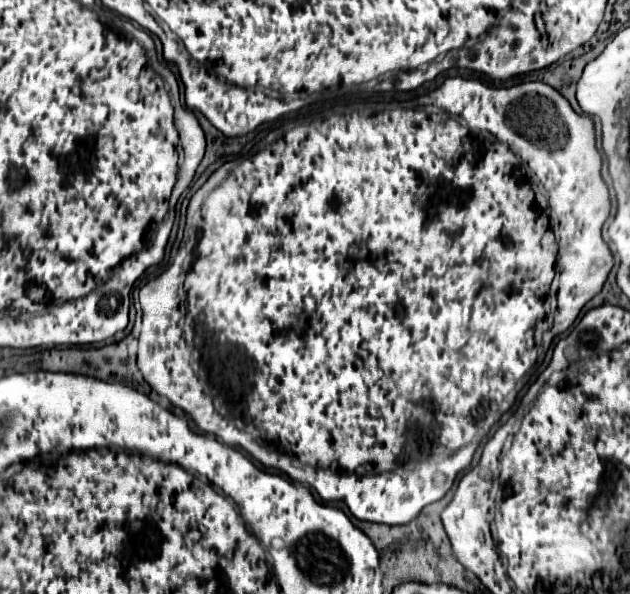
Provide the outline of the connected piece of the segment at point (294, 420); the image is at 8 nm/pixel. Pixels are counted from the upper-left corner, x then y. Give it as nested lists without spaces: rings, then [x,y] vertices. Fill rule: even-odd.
[[[448,77],[436,91],[422,97],[422,107],[390,109],[376,115],[360,113],[357,105],[351,106],[350,101],[343,110],[341,102],[346,101],[339,98],[334,113],[326,119],[315,119],[317,115],[312,115],[310,122],[306,118],[299,119],[288,131],[272,131],[270,135],[274,135],[276,141],[270,141],[242,163],[228,161],[223,164],[192,195],[186,212],[186,228],[196,227],[200,235],[196,243],[190,245],[192,263],[188,271],[183,264],[185,256],[178,256],[177,252],[172,265],[140,289],[144,317],[138,343],[138,369],[146,383],[174,407],[188,413],[198,429],[218,435],[224,443],[240,445],[262,465],[278,469],[298,483],[310,485],[324,501],[342,501],[360,521],[406,525],[416,519],[426,505],[440,501],[450,491],[458,471],[464,471],[472,463],[476,447],[497,422],[486,419],[490,415],[497,415],[495,418],[498,419],[513,406],[518,381],[538,357],[536,329],[546,325],[546,321],[550,323],[548,331],[542,335],[542,345],[547,350],[555,336],[571,327],[582,307],[602,291],[608,273],[614,267],[614,255],[602,239],[602,227],[610,215],[610,195],[600,173],[602,157],[596,149],[594,121],[580,115],[578,123],[578,113],[570,103],[542,81],[498,89],[486,87],[474,79]],[[556,255],[560,289],[556,313],[550,319],[546,301],[556,275]],[[180,303],[184,309],[184,323],[192,329],[192,333],[184,337],[180,329]],[[222,334],[226,343],[230,343],[230,357],[222,357]],[[186,345],[194,351],[192,367],[196,375],[190,367],[190,351]]]

